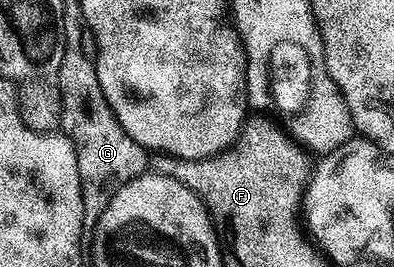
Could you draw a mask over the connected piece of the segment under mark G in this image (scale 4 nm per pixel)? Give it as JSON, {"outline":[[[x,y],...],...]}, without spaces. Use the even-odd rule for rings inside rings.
{"outline":[[[77,35],[65,38],[65,55],[61,55],[57,84],[63,100],[61,129],[75,144],[77,171],[81,179],[83,223],[84,226],[94,227],[105,207],[109,207],[109,199],[113,199],[125,183],[148,172],[149,153],[128,135],[121,123],[117,123],[117,115],[113,115],[99,86],[94,60],[81,51],[81,41]]]}

